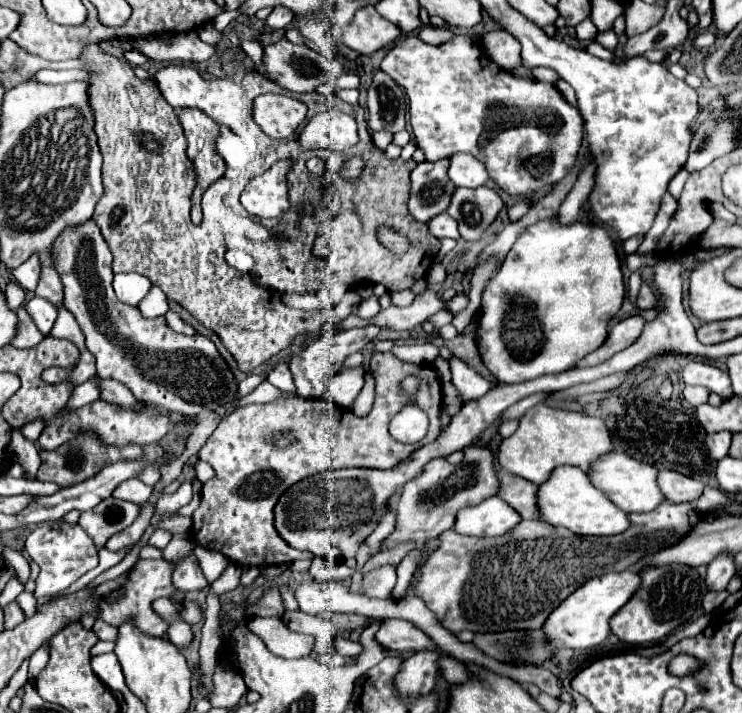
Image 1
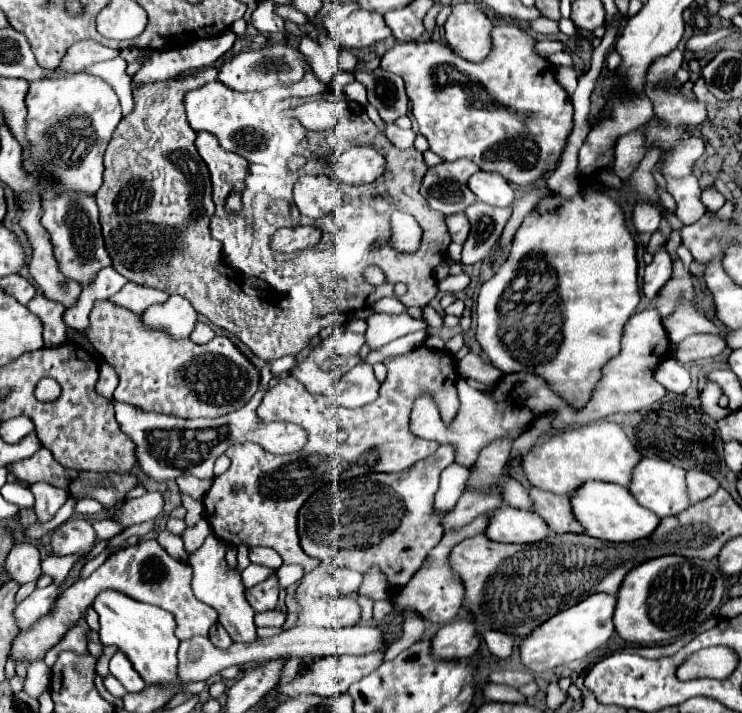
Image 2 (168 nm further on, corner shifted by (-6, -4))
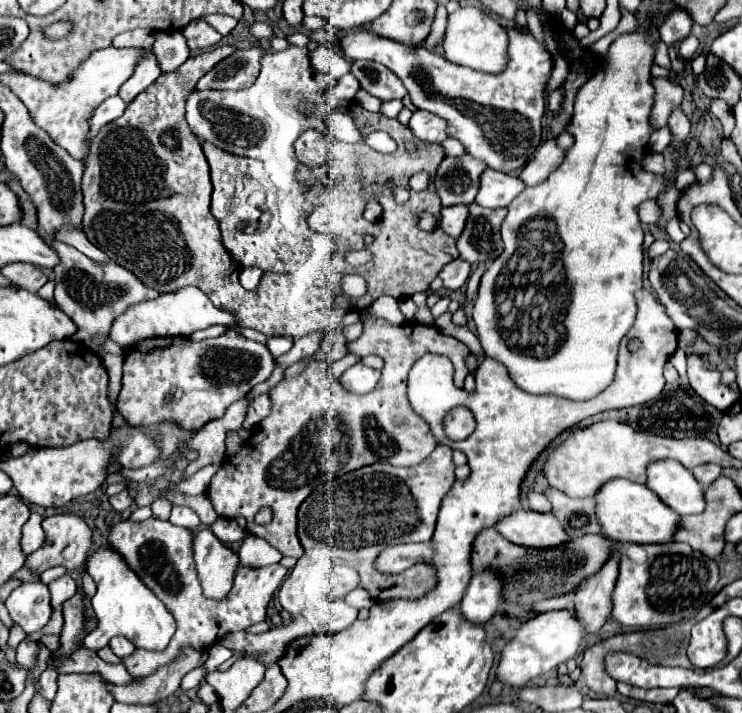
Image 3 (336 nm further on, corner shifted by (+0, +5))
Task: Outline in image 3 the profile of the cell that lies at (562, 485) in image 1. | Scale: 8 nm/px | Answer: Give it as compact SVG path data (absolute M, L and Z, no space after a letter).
M625 479L609 481L609 485L603 485L593 499L597 503L597 521L601 521L601 533L605 537L621 543L667 543L673 539L679 515L645 485L637 485Z

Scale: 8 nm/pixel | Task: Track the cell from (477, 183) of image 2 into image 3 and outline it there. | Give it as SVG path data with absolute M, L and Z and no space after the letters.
M485 169L485 173L481 173L481 185L475 203L489 209L507 207L523 189L525 185L519 177L505 175L495 169Z

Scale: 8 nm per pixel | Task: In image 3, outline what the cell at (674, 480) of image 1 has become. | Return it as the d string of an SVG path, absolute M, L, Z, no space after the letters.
M709 463L709 465L697 465L695 469L691 469L691 473L697 477L697 481L701 481L703 487L711 485L721 475L721 471L723 469L719 465L713 465L713 463Z

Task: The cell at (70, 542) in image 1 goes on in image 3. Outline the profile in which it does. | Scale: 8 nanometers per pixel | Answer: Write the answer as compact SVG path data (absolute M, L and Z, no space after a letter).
M31 581L19 585L9 599L5 601L5 607L11 615L11 619L25 631L33 633L49 621L51 605L49 605L49 589L41 581Z

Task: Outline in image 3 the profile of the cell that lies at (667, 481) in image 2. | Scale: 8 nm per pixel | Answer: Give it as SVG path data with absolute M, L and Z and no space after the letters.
M651 461L647 465L645 485L679 515L701 513L705 509L703 487L677 461Z

